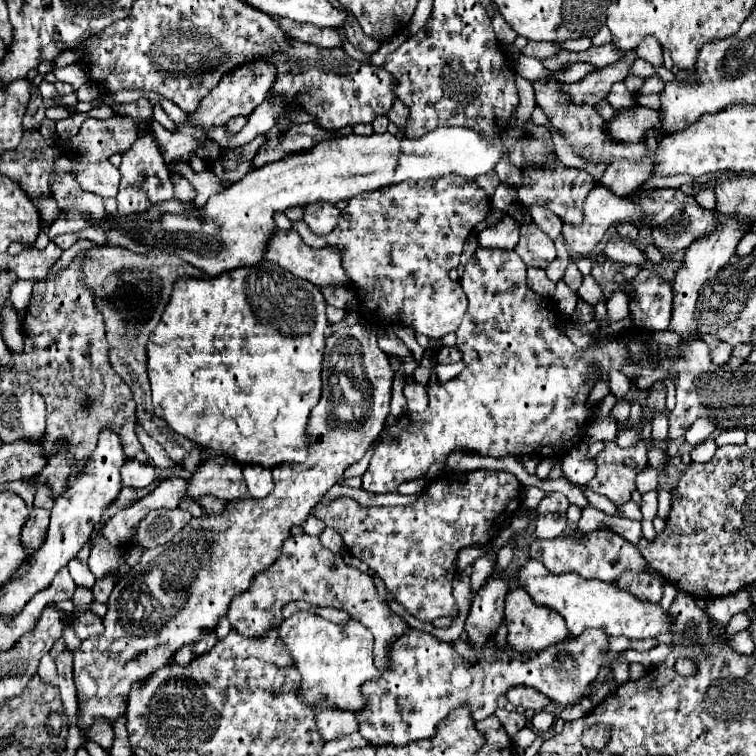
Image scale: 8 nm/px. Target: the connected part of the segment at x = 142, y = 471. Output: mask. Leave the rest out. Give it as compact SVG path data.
M128 459L122 467L122 483L126 487L148 487L156 479L156 471L152 463L140 463L136 459Z

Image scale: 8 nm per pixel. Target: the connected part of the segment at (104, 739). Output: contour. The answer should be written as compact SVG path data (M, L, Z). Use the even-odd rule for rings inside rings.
M94 719L92 727L86 731L86 737L108 751L114 741L114 729L108 719Z

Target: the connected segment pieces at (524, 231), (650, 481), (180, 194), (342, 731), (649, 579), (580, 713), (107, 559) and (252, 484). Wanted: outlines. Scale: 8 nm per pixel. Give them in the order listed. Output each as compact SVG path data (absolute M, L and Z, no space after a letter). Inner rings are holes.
M534 223L522 225L520 241L514 247L514 251L522 257L522 261L528 267L546 269L556 259L554 241L550 237L546 237Z
M646 467L636 477L636 489L641 494L655 490L658 486L658 473L652 467Z
M172 175L172 183L174 183L174 197L180 201L192 201L196 197L196 191L188 187L188 179L184 179L182 175Z
M328 705L316 707L316 723L318 729L322 731L322 739L326 741L358 731L358 723L352 711L342 711L338 707L328 707Z
M626 571L618 577L616 583L626 591L640 595L640 599L646 599L646 601L660 601L662 597L662 581L658 575L652 575L652 573L638 575L638 573Z
M585 697L577 704L566 707L559 715L559 717L565 721L573 721L584 717L589 711L593 709L593 706L588 697Z
M94 543L88 565L90 565L90 571L94 573L94 577L102 577L104 573L108 573L108 569L118 571L118 567L120 567L118 549L110 547L110 543Z
M246 465L244 481L248 487L248 495L258 499L258 497L262 497L262 487L272 487L272 471L258 467L258 465Z

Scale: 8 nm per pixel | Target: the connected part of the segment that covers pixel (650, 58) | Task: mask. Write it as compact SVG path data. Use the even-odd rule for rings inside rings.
M646 37L638 47L636 53L640 59L644 59L646 63L650 63L652 67L662 67L664 65L664 57L662 57L662 45L658 43L658 39L654 37Z

